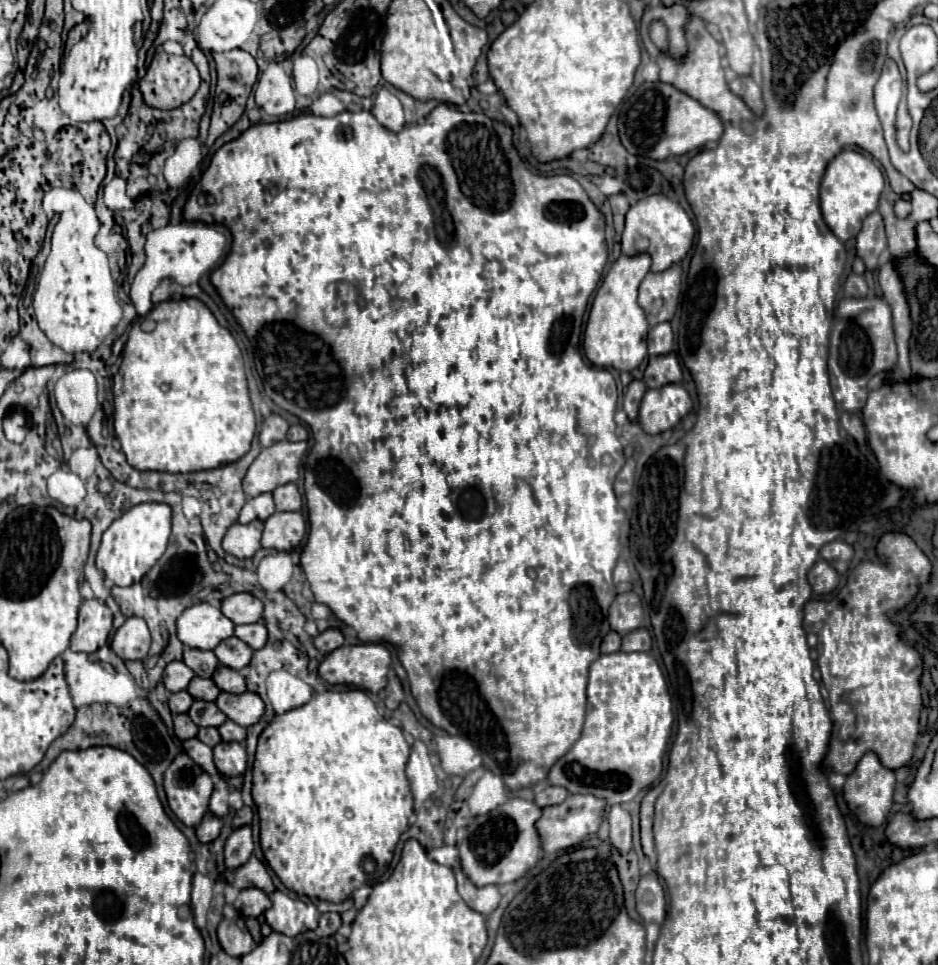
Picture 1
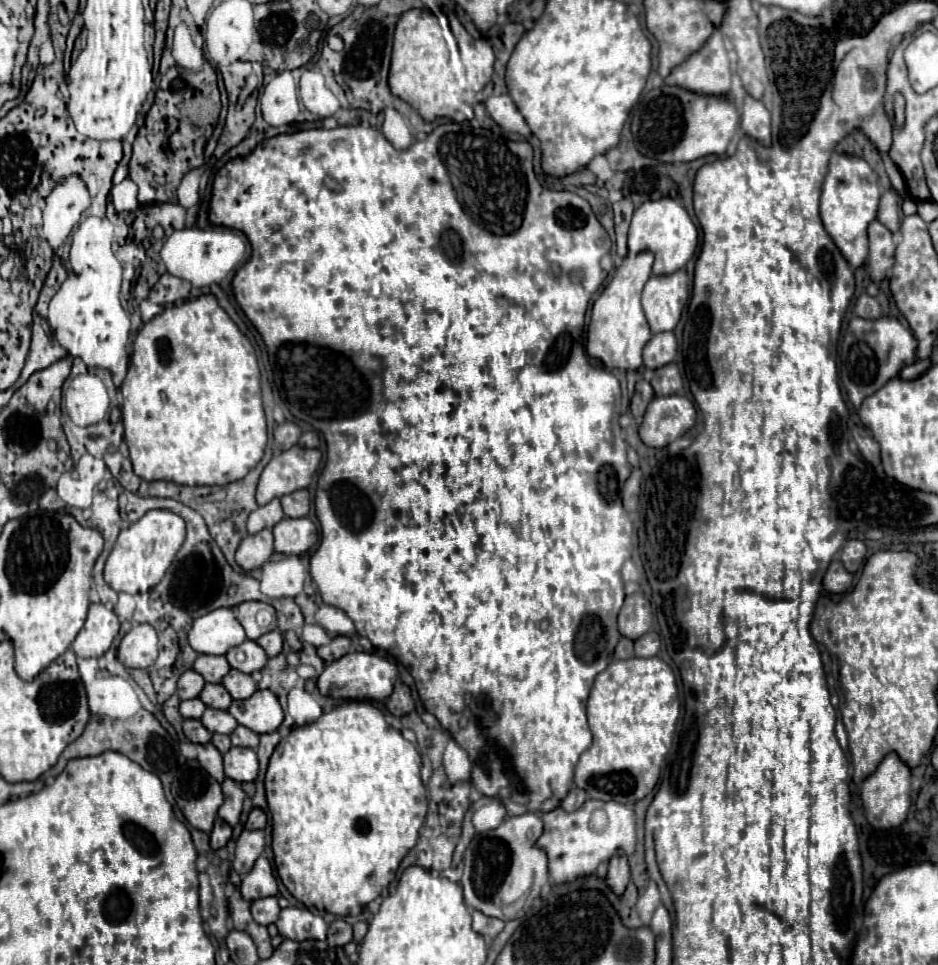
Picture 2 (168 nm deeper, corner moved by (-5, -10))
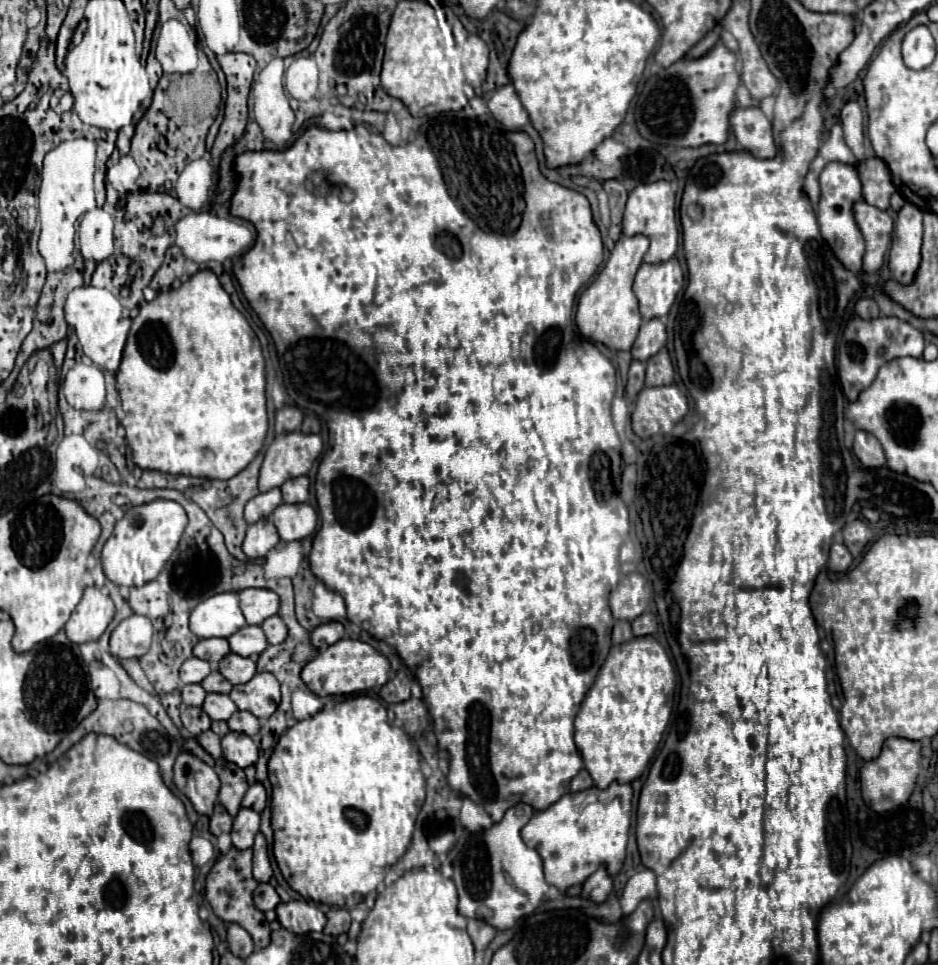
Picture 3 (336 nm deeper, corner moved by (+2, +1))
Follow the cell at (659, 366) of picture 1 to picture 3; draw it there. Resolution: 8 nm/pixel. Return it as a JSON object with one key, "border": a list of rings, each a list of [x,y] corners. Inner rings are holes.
{"border":[[[661,349],[655,357],[647,361],[647,379],[645,385],[671,385],[673,383],[673,365],[667,349]]]}

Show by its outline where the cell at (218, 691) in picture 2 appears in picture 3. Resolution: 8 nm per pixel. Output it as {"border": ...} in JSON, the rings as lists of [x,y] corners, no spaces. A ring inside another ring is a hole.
{"border":[[[213,671],[209,673],[209,677],[205,677],[205,681],[201,681],[201,687],[207,693],[229,693],[233,685],[219,671]]]}

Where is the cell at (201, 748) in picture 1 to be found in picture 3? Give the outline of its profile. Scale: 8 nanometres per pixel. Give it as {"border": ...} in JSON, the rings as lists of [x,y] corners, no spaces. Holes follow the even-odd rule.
{"border":[[[205,731],[197,737],[199,745],[213,757],[213,759],[219,759],[221,757],[221,745],[219,745],[219,737],[213,733],[213,731]]]}

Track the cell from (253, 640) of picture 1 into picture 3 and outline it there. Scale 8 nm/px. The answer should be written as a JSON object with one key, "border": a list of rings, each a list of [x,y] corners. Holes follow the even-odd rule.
{"border":[[[277,615],[265,619],[265,621],[261,623],[261,629],[265,631],[265,637],[267,637],[267,641],[269,641],[271,645],[277,645],[277,643],[285,641],[285,637],[287,637],[287,627],[285,627],[283,619],[277,617]]]}

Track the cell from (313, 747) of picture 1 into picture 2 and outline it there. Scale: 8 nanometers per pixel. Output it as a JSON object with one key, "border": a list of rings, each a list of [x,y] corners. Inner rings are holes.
{"border":[[[348,702],[340,704],[334,710],[326,712],[320,716],[320,720],[306,724],[306,726],[296,726],[290,736],[282,738],[282,742],[276,746],[268,772],[266,772],[266,798],[272,814],[272,850],[274,850],[274,862],[280,880],[288,888],[288,892],[306,904],[308,908],[316,908],[318,912],[330,912],[336,914],[336,917],[344,918],[346,916],[358,916],[366,904],[376,900],[382,890],[394,880],[396,870],[402,862],[402,858],[408,854],[410,848],[414,848],[418,840],[418,830],[424,824],[426,810],[428,810],[428,800],[426,800],[426,786],[422,784],[420,778],[420,768],[422,768],[422,758],[414,744],[410,744],[396,728],[392,728],[386,720],[384,714],[370,702]]]}

